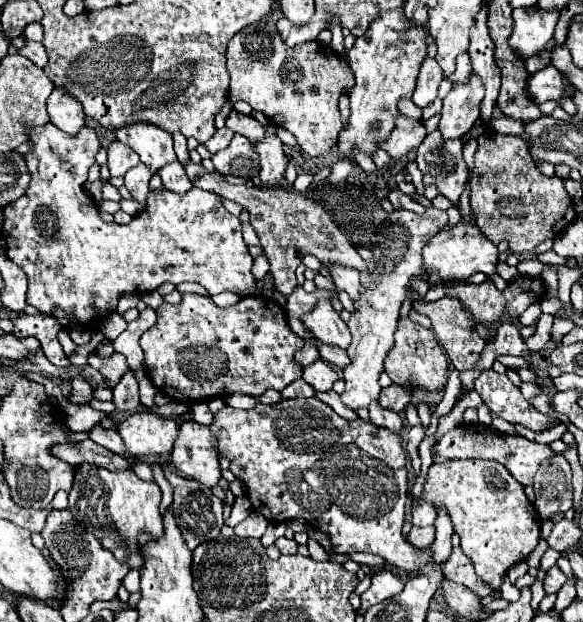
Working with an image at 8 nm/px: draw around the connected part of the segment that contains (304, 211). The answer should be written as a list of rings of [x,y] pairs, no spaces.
[[[188,161],[184,165],[186,175],[190,177],[194,187],[204,191],[218,193],[226,199],[232,199],[250,211],[250,223],[260,239],[260,247],[270,261],[270,273],[274,277],[276,291],[288,297],[296,287],[296,267],[300,265],[304,255],[316,255],[322,263],[340,263],[348,267],[356,267],[362,271],[366,265],[356,249],[350,245],[346,235],[336,227],[330,215],[324,211],[322,205],[294,193],[294,189],[280,185],[280,187],[256,187],[256,185],[230,185],[226,183],[224,175],[218,171],[208,173],[200,163]]]

